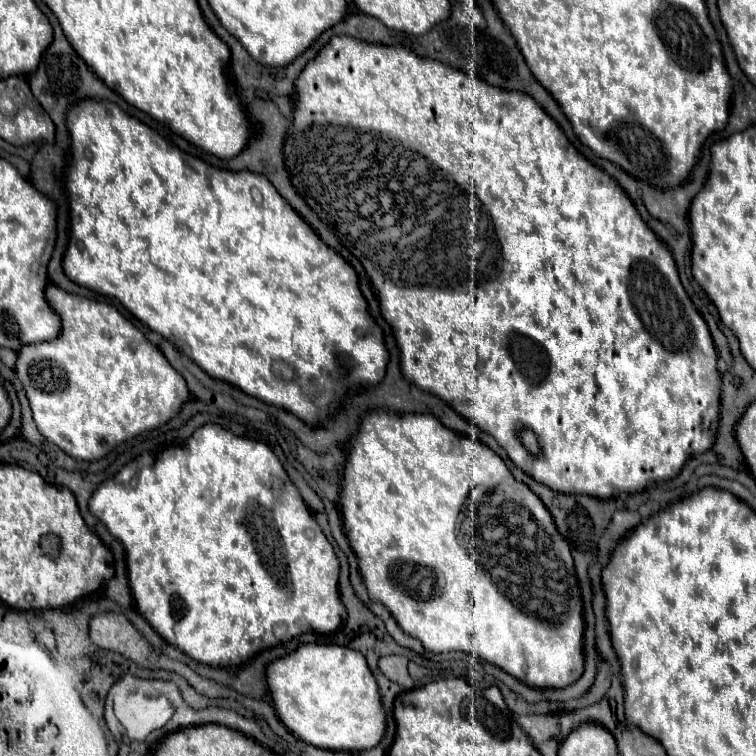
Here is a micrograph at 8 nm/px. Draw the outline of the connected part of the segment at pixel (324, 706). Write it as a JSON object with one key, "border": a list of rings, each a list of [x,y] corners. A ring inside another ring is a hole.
{"border":[[[302,644],[296,652],[268,664],[266,686],[278,720],[306,744],[324,750],[362,752],[374,748],[384,736],[384,710],[380,704],[378,684],[364,656],[352,648],[336,644]]]}

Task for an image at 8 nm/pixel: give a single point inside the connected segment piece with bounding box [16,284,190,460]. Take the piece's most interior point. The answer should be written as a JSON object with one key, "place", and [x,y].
{"place":[100,382]}

